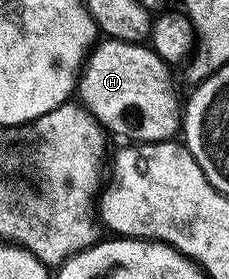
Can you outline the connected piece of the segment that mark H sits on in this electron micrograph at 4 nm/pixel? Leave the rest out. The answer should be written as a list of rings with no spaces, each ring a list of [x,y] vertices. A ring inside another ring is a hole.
[[[104,38],[99,41],[89,52],[87,60],[84,61],[84,67],[80,70],[80,79],[78,81],[78,100],[83,105],[83,108],[89,112],[95,119],[96,123],[104,127],[105,133],[116,136],[121,136],[121,141],[124,142],[139,142],[142,144],[157,144],[160,140],[171,140],[181,131],[182,128],[182,100],[176,97],[176,88],[172,85],[172,76],[169,65],[165,64],[163,58],[154,51],[151,47],[145,46],[143,43],[137,42],[131,44],[125,40],[113,40]]]

